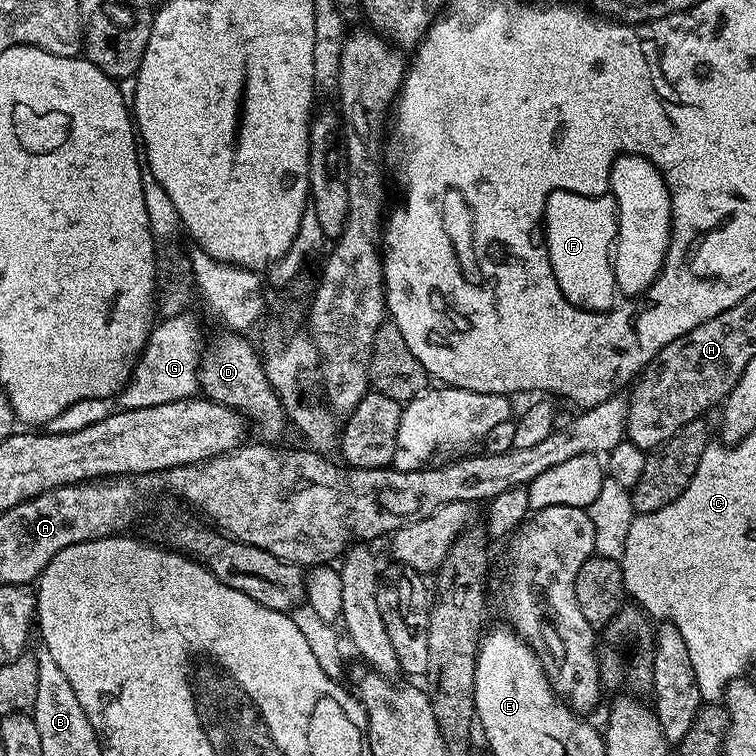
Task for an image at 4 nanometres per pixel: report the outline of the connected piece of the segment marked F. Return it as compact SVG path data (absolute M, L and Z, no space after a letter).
M557 188L548 195L544 211L544 242L554 278L564 297L589 312L607 312L616 307L618 291L613 268L616 243L616 200L611 194L583 196Z

